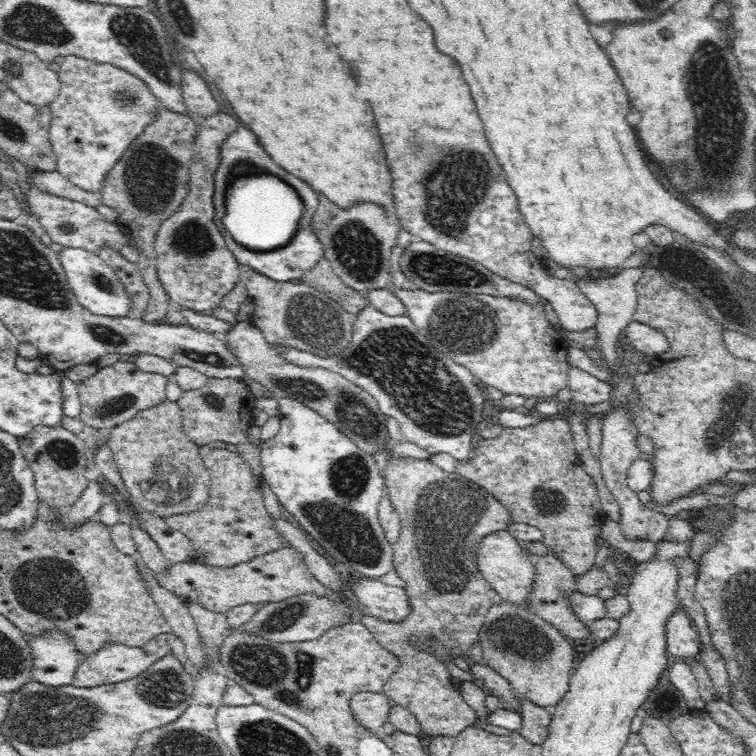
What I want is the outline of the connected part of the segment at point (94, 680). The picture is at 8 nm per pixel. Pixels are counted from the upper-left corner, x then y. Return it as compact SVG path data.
M160 635L148 642L144 647L132 647L131 645L108 642L107 645L103 645L96 653L86 656L80 663L73 685L84 688L98 687L119 684L120 682L137 678L145 671L148 671L154 662L164 659L165 656L171 654L168 640L168 635Z

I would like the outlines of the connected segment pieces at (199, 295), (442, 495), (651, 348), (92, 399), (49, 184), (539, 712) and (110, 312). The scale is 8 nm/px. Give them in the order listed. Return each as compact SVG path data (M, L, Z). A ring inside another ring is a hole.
M223 107L208 118L199 119L197 139L194 140L192 166L189 167L189 196L174 216L162 222L156 234L157 276L174 307L186 307L198 312L218 308L222 298L228 296L234 285L241 282L241 266L232 250L226 248L226 240L220 228L214 224L216 208L216 170L221 166L221 146L233 132L240 128L233 114L225 114Z
M391 444L386 446L386 450L382 450L378 454L379 461L382 467L383 477L385 478L386 484L386 494L389 499L392 501L394 508L397 510L397 513L400 515L401 520L401 532L400 538L396 544L393 544L394 551L394 569L397 571L398 576L406 583L405 591L408 595L408 601L410 601L411 610L408 614L408 617L402 622L387 622L372 616L359 614L357 616L357 621L359 621L369 632L373 635L373 638L381 645L384 646L387 650L390 650L393 654L396 654L396 657L400 659L401 670L397 671L397 674L385 684L385 695L389 698L389 702L394 705L400 705L408 708L408 710L414 713L414 716L420 721L421 730L424 737L432 736L447 736L448 738L455 738L458 734L462 734L468 726L473 726L476 720L480 719L478 713L472 709L470 703L466 703L462 700L462 695L459 692L459 686L457 685L456 680L452 677L452 672L450 671L450 666L455 664L454 659L458 657L468 657L470 650L480 643L480 634L481 630L485 626L487 615L493 607L502 605L506 602L499 594L492 588L492 585L484 579L480 569L477 565L477 548L479 542L487 534L495 533L500 530L504 530L511 523L511 518L506 507L498 502L490 493L484 490L480 485L477 485L475 482L469 481L467 478L460 476L458 474L450 475L446 473L443 469L438 468L430 459L416 459L413 457L402 456L398 457L392 453ZM426 643L428 650L423 650L421 644Z
M632 321L622 330L623 336L631 342L639 351L645 354L660 354L661 351L669 350L668 337L660 329Z
M132 360L117 362L112 366L98 368L95 374L77 383L78 394L81 400L81 414L79 420L85 425L99 430L110 431L121 423L128 422L138 412L159 406L165 402L166 383L169 377L162 374L138 370Z
M36 172L32 174L32 182L39 188L40 192L48 195L83 203L85 206L98 206L102 204L101 193L90 193L72 184L60 172Z
M523 696L520 701L522 701L522 728L520 733L528 740L528 743L542 746L548 738L548 726L552 722L552 711L532 704Z
M65 247L59 252L60 263L63 265L68 285L78 302L95 315L123 317L131 309L131 299L124 285L114 270L104 263L95 251L84 248Z

